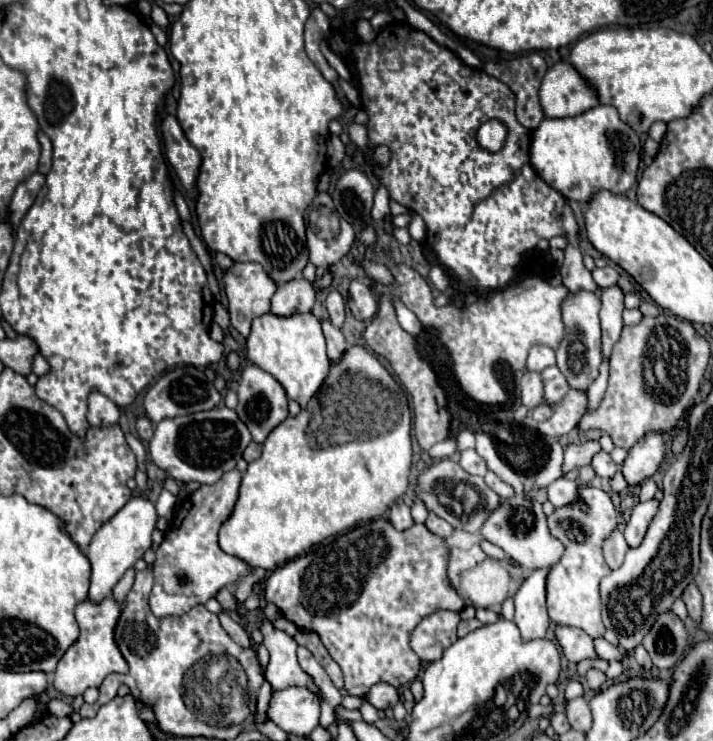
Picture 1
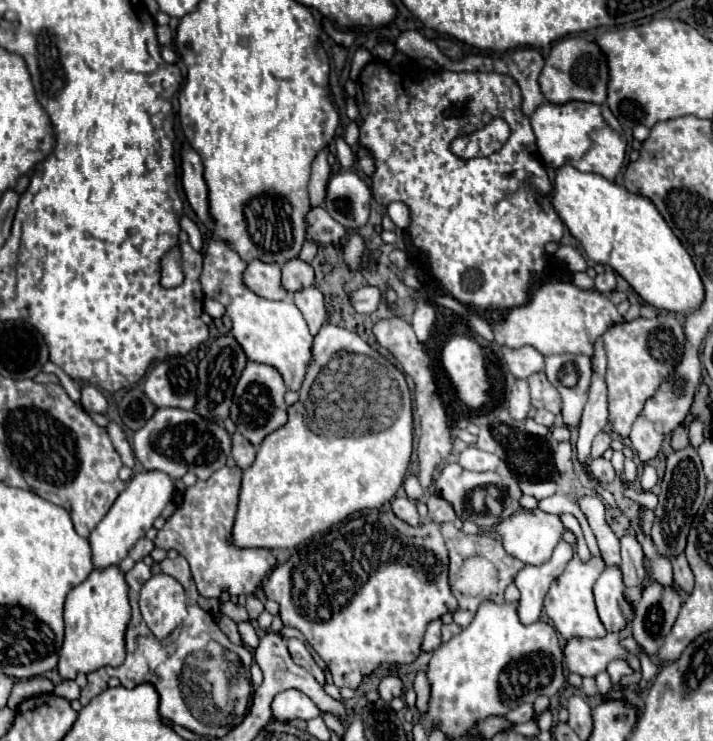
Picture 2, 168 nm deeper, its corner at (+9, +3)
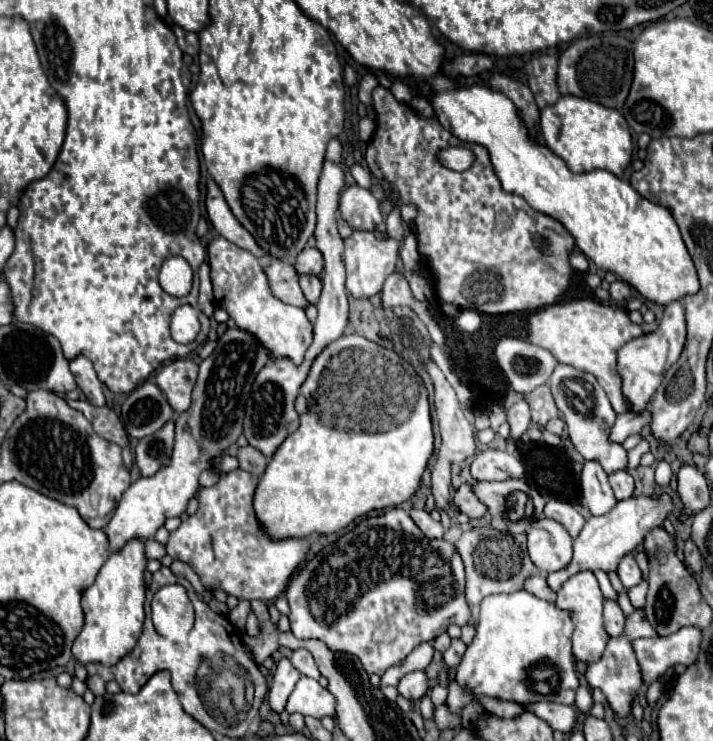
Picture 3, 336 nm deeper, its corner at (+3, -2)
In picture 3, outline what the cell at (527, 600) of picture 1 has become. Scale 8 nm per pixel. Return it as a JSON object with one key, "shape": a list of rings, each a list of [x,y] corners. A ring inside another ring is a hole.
{"shape":[[[660,495],[658,499],[654,497],[634,497],[634,499],[624,499],[618,501],[618,505],[608,513],[608,515],[600,515],[600,517],[590,517],[580,535],[574,539],[572,547],[574,547],[574,555],[572,555],[572,563],[568,563],[568,567],[556,571],[556,573],[548,573],[546,575],[546,583],[552,591],[558,591],[562,587],[562,583],[572,577],[578,571],[590,569],[604,569],[604,571],[616,571],[618,561],[632,553],[640,541],[644,539],[644,535],[648,531],[652,531],[654,527],[662,525],[662,521],[666,519],[666,515],[672,511],[672,501],[668,499],[668,495]]]}

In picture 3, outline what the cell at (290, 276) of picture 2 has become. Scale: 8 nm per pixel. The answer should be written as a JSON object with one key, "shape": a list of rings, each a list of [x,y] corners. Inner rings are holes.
{"shape":[[[306,247],[298,257],[296,257],[296,273],[298,275],[320,275],[324,261],[322,261],[322,253],[318,249]]]}

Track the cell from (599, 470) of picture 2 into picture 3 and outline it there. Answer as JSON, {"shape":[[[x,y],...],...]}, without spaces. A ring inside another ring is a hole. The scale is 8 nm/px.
{"shape":[[[616,471],[616,473],[608,475],[608,481],[610,481],[612,489],[614,489],[616,499],[628,499],[628,497],[632,497],[634,479],[630,477],[628,471]]]}

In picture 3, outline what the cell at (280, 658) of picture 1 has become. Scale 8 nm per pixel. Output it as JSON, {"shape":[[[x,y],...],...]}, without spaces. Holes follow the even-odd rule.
{"shape":[[[282,657],[276,663],[276,669],[272,673],[272,685],[268,689],[268,705],[274,713],[284,711],[286,699],[292,693],[298,679],[300,679],[300,671],[296,671],[296,667],[292,667],[288,657]]]}

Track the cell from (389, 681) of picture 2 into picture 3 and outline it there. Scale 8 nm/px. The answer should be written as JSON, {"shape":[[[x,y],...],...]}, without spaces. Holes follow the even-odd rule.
{"shape":[[[412,671],[404,675],[398,683],[398,693],[408,701],[418,701],[420,697],[426,695],[426,691],[428,691],[428,677],[424,675],[424,671]]]}

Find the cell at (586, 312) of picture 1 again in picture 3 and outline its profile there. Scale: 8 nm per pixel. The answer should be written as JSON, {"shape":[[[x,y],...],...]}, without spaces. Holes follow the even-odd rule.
{"shape":[[[556,365],[556,371],[550,377],[550,389],[554,395],[554,401],[562,413],[564,423],[568,425],[568,435],[578,453],[586,459],[596,459],[604,467],[606,473],[614,473],[626,467],[626,451],[622,445],[608,441],[608,429],[612,427],[616,413],[604,393],[604,389],[598,385],[598,381],[572,365]]]}

